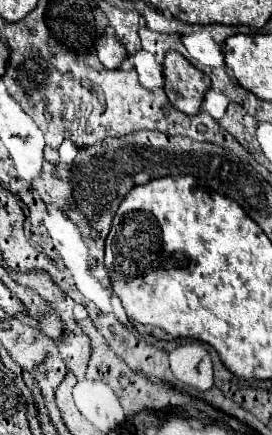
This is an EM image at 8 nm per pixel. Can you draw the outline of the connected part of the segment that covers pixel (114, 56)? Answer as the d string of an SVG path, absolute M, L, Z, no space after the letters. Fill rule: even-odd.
M105 34L99 38L97 42L97 56L101 60L101 64L109 70L115 70L121 66L121 62L125 60L127 56L127 50L125 46L117 40L117 36L113 34Z

